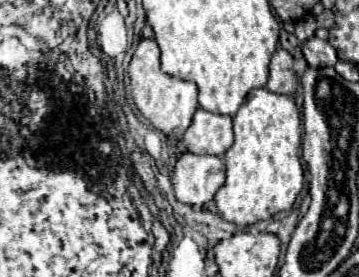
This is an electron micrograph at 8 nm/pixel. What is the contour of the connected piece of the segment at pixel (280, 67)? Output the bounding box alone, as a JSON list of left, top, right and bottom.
[267,48,299,96]

